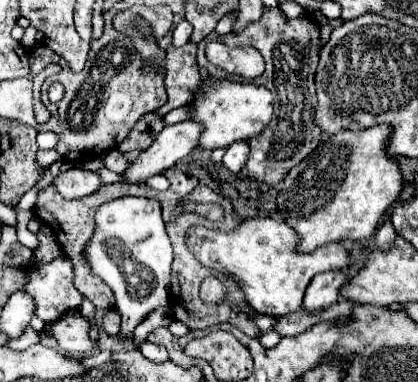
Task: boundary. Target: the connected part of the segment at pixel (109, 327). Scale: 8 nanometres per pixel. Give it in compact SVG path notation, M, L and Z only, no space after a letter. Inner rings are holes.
M108 310L104 316L100 316L100 328L104 328L108 334L116 334L120 328L120 314L116 314L116 310Z

